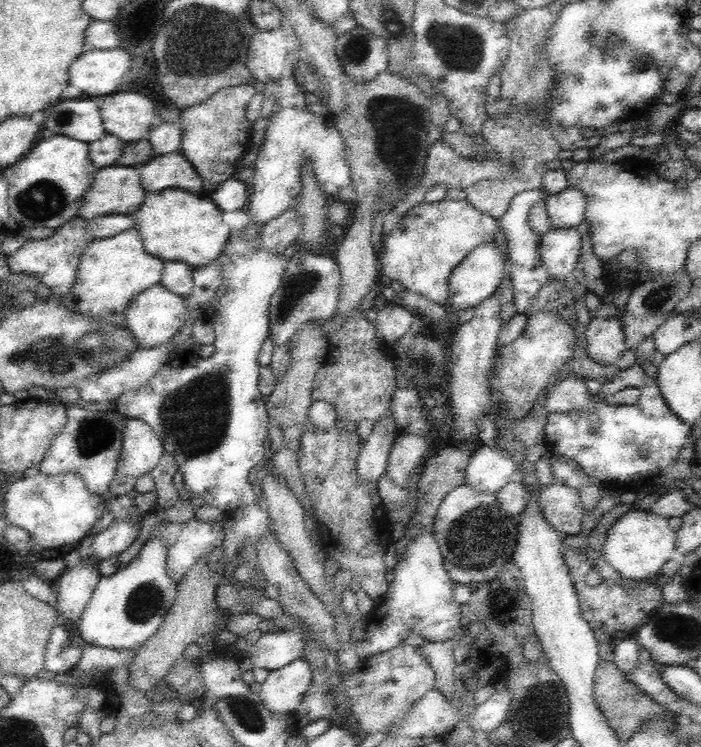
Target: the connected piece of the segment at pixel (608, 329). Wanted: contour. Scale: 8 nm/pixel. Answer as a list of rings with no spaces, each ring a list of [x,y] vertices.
[[[592,318],[586,327],[587,356],[598,364],[615,364],[627,350],[620,318]]]

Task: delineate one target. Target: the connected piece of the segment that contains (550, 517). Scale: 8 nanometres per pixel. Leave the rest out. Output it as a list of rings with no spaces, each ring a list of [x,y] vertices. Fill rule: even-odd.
[[[554,478],[552,484],[538,488],[537,491],[540,511],[546,521],[561,534],[579,534],[582,530],[582,518],[586,513],[579,490]]]

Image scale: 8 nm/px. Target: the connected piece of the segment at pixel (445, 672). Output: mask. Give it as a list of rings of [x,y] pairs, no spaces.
[[[461,630],[456,633],[456,636],[442,642],[428,641],[418,646],[422,649],[424,657],[428,659],[428,664],[434,669],[434,688],[442,691],[450,701],[457,701],[457,695],[453,689],[455,680],[453,668],[457,665],[454,659],[454,649],[462,636],[460,634]]]

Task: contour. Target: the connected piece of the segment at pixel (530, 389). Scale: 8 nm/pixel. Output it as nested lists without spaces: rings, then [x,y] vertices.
[[[540,312],[529,317],[526,331],[512,344],[499,348],[495,368],[492,372],[492,399],[497,407],[506,403],[514,416],[525,415],[532,410],[547,378],[558,374],[558,370],[575,354],[577,346],[575,332],[556,313]]]

